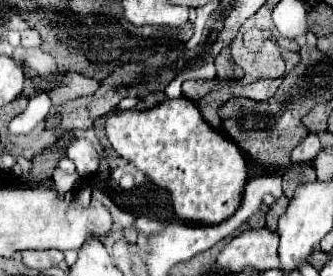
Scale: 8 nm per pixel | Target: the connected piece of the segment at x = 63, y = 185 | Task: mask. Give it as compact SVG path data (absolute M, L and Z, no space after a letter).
M59 168L53 172L53 188L55 188L55 192L57 192L57 196L59 198L65 198L67 194L69 194L69 190L71 190L71 186L73 186L73 182L77 180L77 172L75 174L63 174Z

